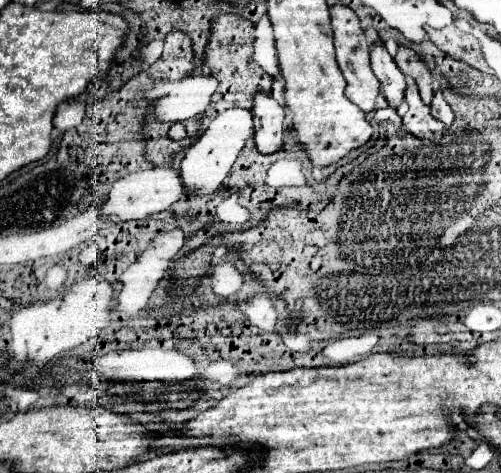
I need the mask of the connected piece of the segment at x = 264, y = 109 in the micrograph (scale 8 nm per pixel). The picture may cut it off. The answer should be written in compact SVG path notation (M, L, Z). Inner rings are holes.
M256 92L254 98L254 142L262 154L270 154L280 150L284 144L282 132L284 132L284 108L268 94L268 92Z

